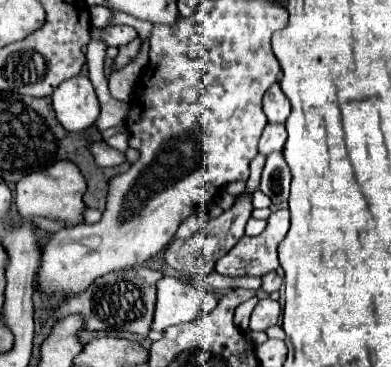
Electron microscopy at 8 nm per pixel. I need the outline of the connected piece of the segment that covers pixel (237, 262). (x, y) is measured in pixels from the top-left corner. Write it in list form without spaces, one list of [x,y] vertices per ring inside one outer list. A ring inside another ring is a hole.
[[[288,210],[272,212],[266,230],[258,236],[242,236],[240,242],[218,260],[216,272],[224,276],[264,276],[276,270],[280,266],[278,244],[284,240],[288,226]]]

